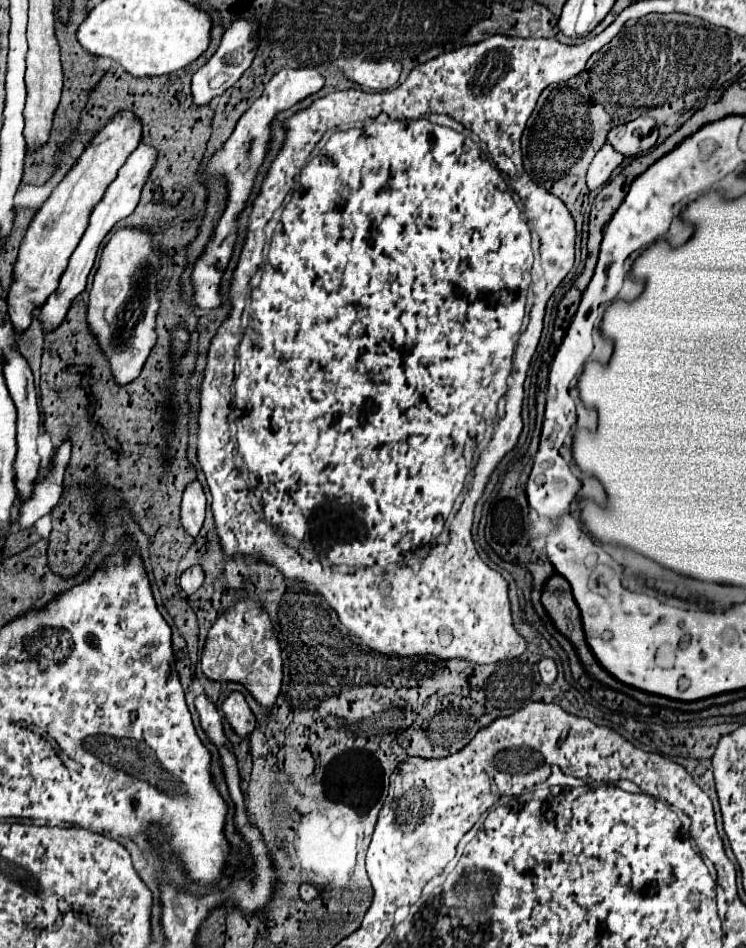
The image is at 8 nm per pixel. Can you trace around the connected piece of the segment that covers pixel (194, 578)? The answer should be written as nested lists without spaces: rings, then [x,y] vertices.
[[[193,565],[193,567],[189,567],[189,569],[185,569],[185,571],[181,573],[179,585],[181,585],[181,589],[183,589],[187,595],[193,595],[193,593],[203,585],[203,581],[205,581],[205,571],[203,571],[203,567],[201,567],[201,565]]]

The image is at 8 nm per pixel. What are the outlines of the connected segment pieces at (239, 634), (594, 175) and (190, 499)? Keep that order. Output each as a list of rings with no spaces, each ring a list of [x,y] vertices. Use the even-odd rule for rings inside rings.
[[[241,599],[215,621],[203,647],[201,669],[213,681],[243,683],[265,709],[273,707],[281,689],[281,649],[273,635],[269,615],[265,615],[255,599]]]
[[[605,143],[589,165],[589,171],[587,171],[589,191],[595,191],[597,187],[601,187],[621,161],[623,161],[623,155],[617,153],[609,143]]]
[[[193,481],[185,487],[183,491],[183,501],[181,501],[181,523],[185,527],[185,531],[191,537],[197,537],[203,521],[205,521],[205,507],[207,507],[207,499],[205,499],[205,491],[201,487],[199,481]]]

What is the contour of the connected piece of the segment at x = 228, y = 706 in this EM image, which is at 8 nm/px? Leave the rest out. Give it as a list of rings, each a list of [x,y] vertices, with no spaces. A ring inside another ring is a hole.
[[[239,691],[229,693],[227,699],[223,701],[221,709],[223,709],[227,721],[233,725],[233,729],[235,729],[241,737],[249,735],[249,733],[255,729],[255,715],[253,715],[253,711],[249,709],[243,693],[239,693]]]

